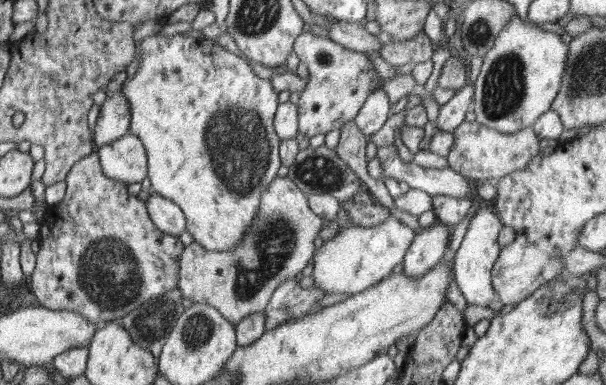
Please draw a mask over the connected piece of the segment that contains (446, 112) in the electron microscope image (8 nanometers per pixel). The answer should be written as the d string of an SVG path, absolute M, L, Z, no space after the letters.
M468 81L467 85L457 91L447 103L440 106L437 120L439 129L453 133L465 121L469 104L473 104L474 88L475 82Z

